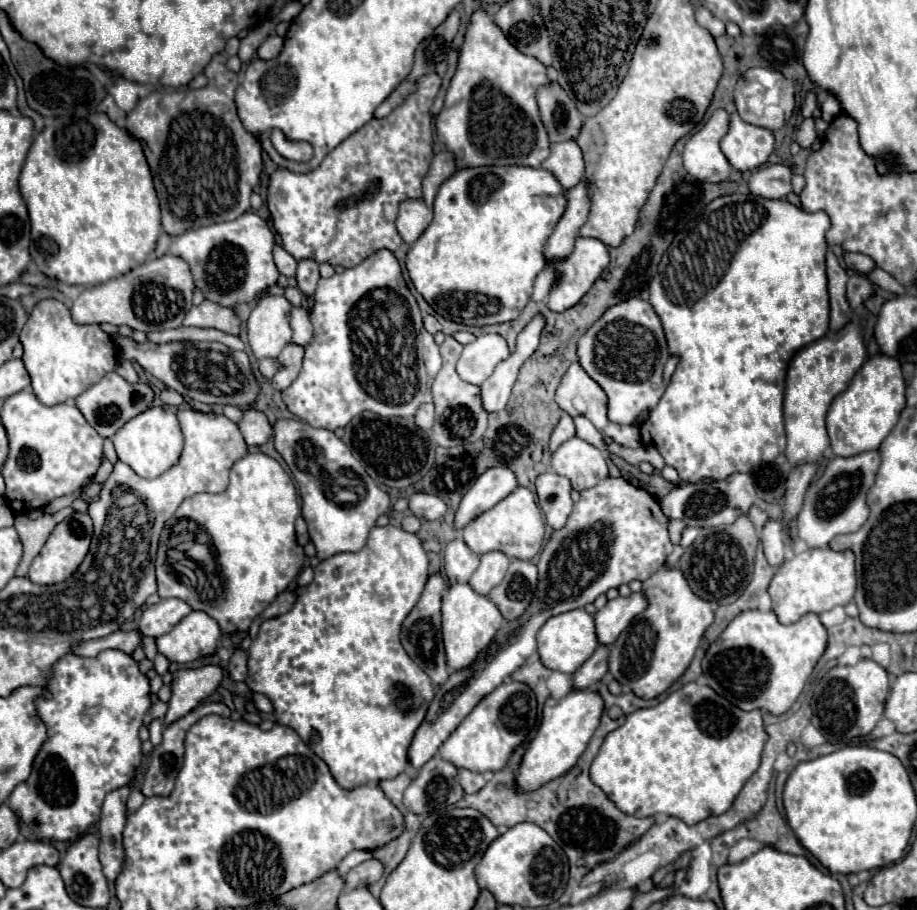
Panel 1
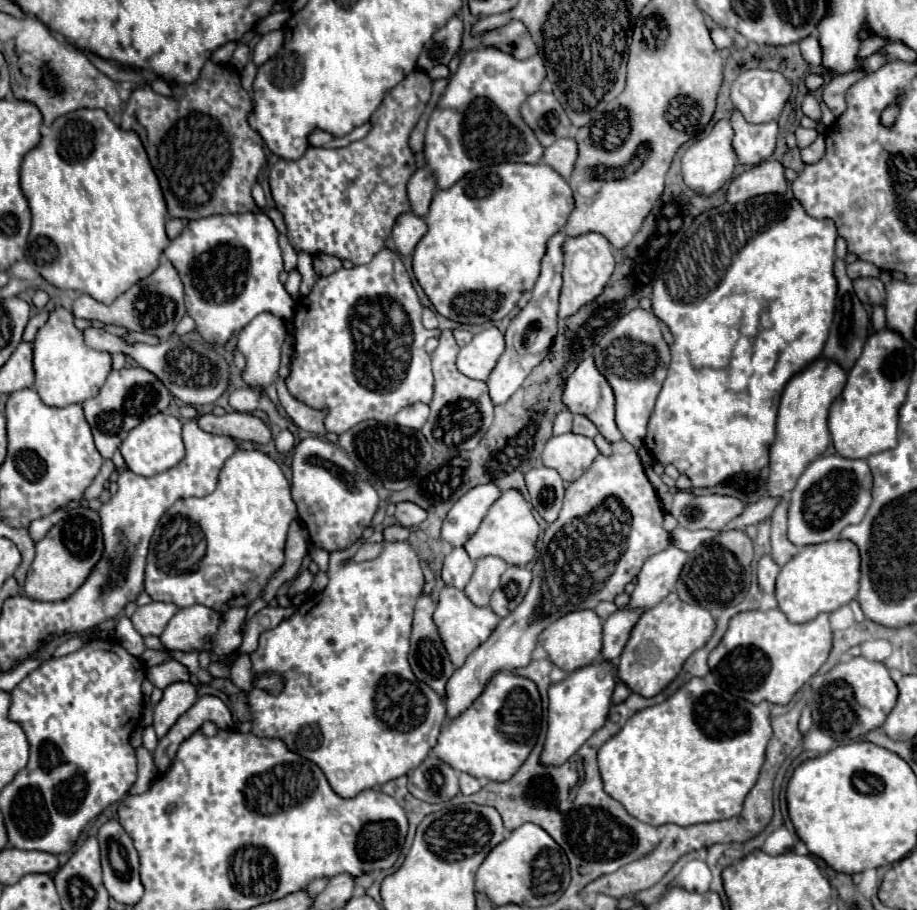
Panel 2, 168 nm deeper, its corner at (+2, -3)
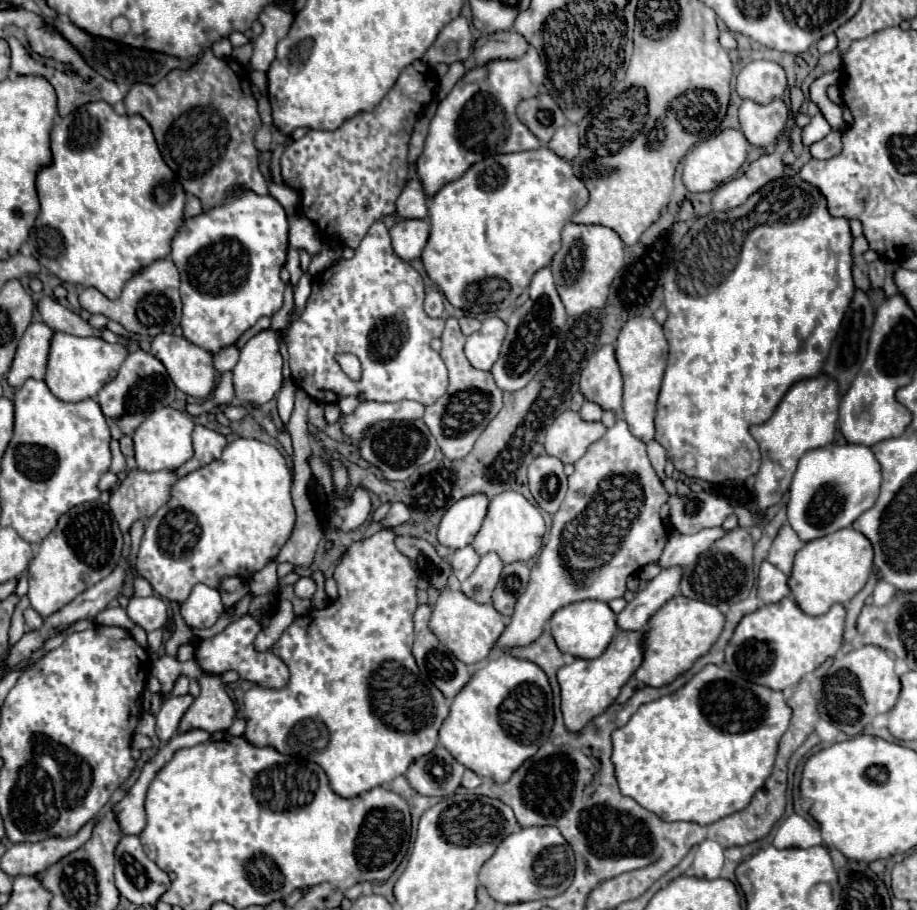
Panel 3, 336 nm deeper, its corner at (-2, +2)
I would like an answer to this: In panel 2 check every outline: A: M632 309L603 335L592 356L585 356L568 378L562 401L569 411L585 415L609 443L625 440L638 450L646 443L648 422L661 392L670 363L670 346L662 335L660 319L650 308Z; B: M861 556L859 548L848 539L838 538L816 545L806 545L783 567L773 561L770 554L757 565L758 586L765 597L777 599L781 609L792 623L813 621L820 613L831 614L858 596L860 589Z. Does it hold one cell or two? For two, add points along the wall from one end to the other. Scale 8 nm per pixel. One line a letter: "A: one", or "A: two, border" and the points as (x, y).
A: two, border (593, 355), (596, 368), (608, 381), (613, 391), (615, 423), (624, 439)
B: two, border (782, 567), (775, 579), (773, 597)

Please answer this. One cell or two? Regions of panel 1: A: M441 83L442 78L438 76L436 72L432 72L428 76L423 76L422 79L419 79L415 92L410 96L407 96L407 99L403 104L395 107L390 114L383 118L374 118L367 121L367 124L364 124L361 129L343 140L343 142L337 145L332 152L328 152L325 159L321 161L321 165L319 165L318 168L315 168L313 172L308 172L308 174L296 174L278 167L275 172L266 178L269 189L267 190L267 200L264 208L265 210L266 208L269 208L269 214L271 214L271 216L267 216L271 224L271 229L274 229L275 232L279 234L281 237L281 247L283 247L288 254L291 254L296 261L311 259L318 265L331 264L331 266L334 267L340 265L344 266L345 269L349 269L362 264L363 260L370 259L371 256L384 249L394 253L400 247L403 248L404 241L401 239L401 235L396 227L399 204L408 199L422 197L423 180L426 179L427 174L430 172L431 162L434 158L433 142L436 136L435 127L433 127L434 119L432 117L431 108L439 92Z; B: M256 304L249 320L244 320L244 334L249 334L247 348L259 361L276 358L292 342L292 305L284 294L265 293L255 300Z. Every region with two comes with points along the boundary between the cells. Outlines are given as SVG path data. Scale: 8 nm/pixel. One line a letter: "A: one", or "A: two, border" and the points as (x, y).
A: one
B: one

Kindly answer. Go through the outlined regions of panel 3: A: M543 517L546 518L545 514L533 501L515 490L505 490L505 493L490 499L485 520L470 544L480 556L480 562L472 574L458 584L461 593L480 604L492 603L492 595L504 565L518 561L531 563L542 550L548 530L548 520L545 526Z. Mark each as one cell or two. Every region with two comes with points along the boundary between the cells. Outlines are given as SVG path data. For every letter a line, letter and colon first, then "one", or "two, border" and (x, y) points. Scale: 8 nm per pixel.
A: two, border (480, 557), (488, 551), (492, 551), (504, 564)

